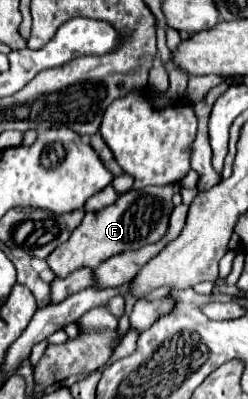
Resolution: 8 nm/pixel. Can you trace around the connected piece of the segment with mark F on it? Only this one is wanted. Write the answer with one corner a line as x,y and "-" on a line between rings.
146,186
142,190
128,190
118,200
98,212
86,212
82,224
72,232
70,240
58,246
46,260
58,278
66,278
78,268
94,268
110,256
138,250
146,244
156,244
168,230
168,220
174,210
174,186

